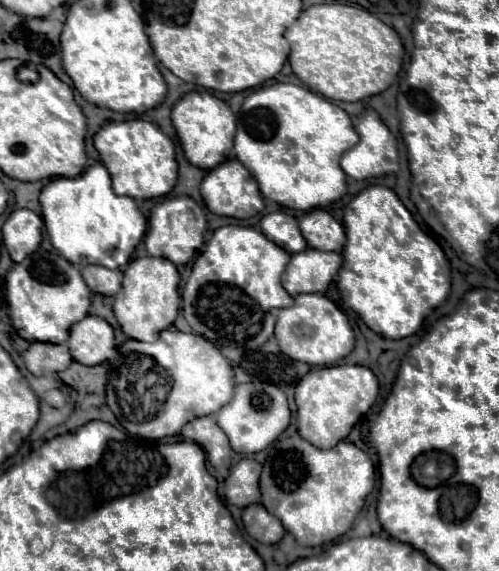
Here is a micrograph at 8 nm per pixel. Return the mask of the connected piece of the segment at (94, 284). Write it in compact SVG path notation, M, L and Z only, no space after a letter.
M83 266L81 274L87 282L87 286L93 292L99 292L103 296L113 296L121 288L121 272L109 270L105 266Z

